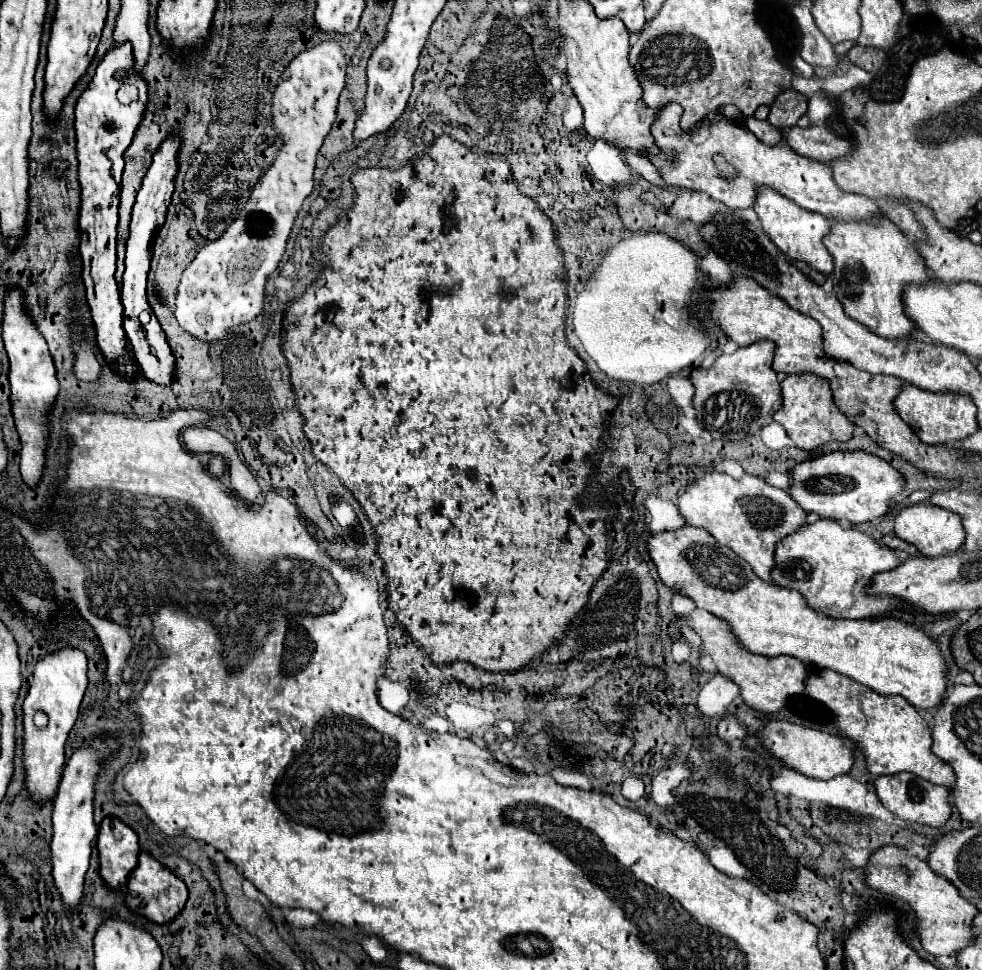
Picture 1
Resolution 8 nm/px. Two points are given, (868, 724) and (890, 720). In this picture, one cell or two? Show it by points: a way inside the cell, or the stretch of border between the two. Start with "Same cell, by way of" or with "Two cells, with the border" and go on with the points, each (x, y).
Same cell, by way of (878, 726)

